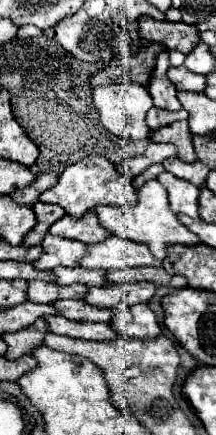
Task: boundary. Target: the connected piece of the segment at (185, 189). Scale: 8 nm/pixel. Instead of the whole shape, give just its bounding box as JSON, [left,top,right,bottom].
[157,172,199,218]

